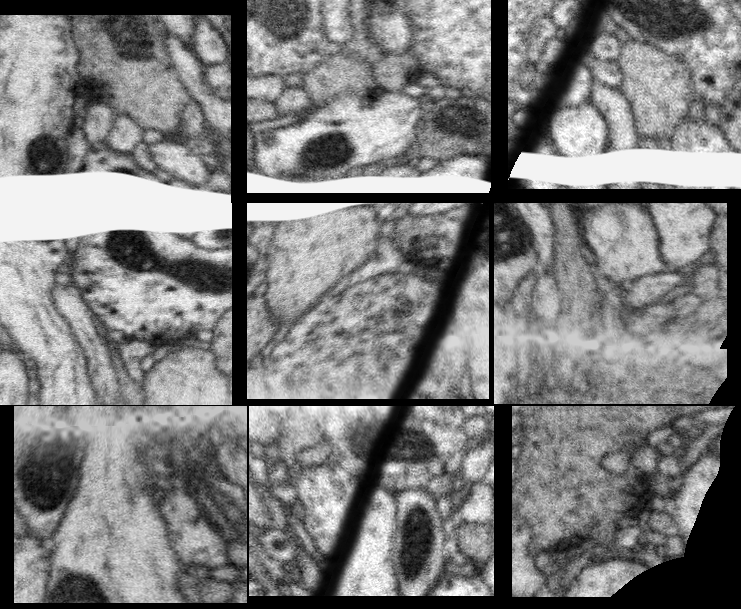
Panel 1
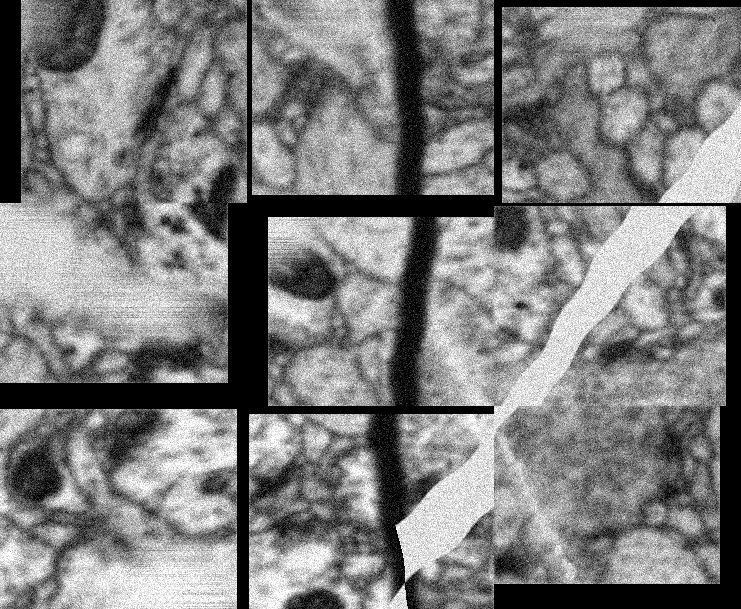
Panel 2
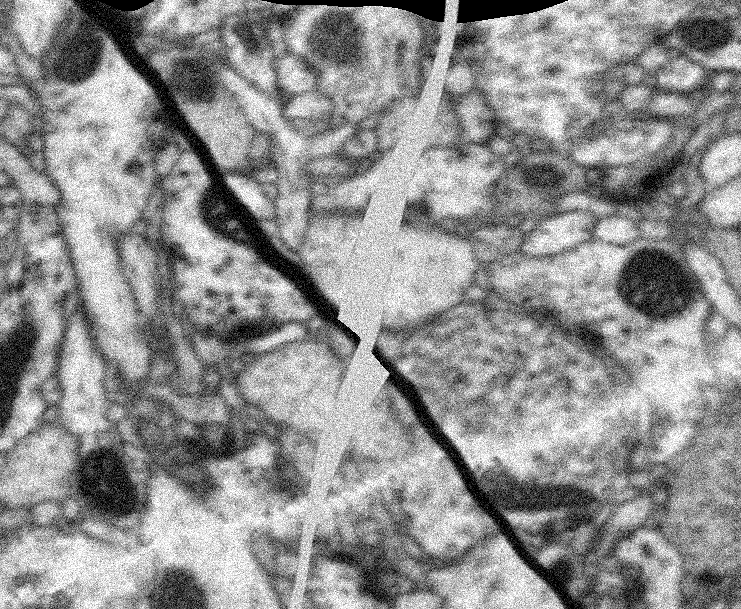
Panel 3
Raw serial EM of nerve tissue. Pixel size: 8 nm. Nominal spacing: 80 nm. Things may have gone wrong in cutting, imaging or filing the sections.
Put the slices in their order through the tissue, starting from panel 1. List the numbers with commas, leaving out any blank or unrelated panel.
1, 3, 2

